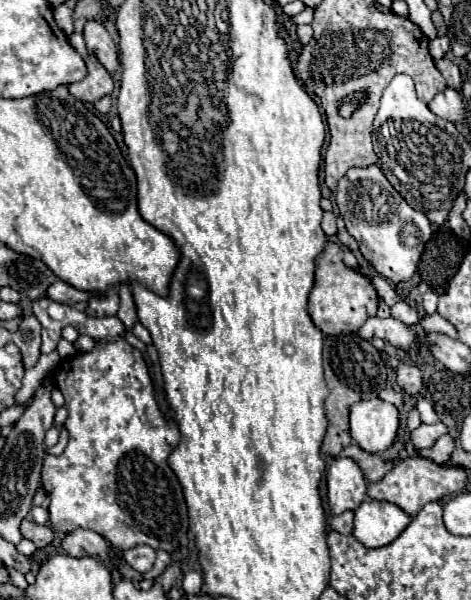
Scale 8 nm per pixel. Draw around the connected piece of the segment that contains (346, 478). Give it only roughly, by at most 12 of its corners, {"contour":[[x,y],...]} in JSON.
{"contour":[[335,457],[327,471],[333,515],[357,509],[367,479],[351,457]]}

